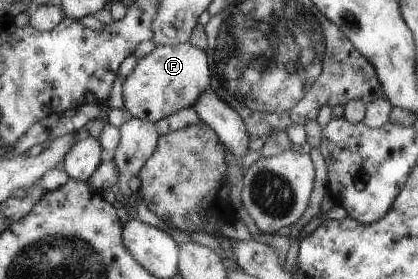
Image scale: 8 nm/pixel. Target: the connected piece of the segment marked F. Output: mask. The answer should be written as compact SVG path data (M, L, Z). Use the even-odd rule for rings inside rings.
M189 42L158 45L147 57L138 60L123 86L123 105L132 117L156 122L172 113L193 106L213 81L206 51Z

